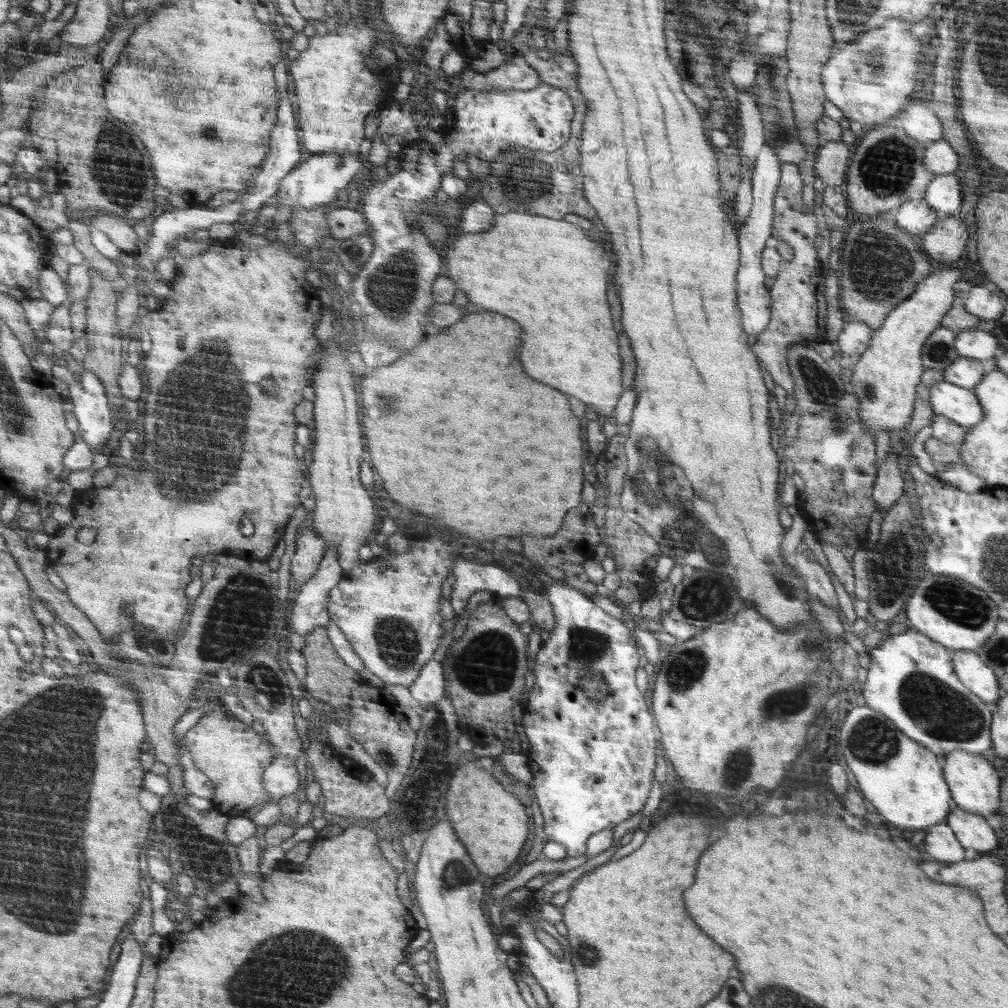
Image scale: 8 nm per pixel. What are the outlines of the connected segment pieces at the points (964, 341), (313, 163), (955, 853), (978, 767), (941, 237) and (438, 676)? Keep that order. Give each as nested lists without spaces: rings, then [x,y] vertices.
[[[966,329],[957,334],[955,348],[960,357],[982,361],[994,356],[998,342],[990,332]]]
[[[338,153],[312,154],[308,160],[299,163],[296,169],[292,169],[280,182],[279,189],[274,196],[278,196],[280,205],[296,207],[302,205],[304,208],[323,206],[332,203],[338,196],[340,190],[345,190],[346,186],[351,185],[353,179],[362,170],[362,162],[358,160],[358,155],[341,155]]]
[[[937,824],[929,829],[930,834],[926,836],[926,852],[941,862],[960,862],[964,860],[964,847],[960,844],[958,837],[955,835],[955,831],[948,825]]]
[[[954,751],[944,757],[945,777],[951,796],[955,797],[958,808],[982,815],[984,818],[1000,808],[1000,778],[988,758],[964,751]]]
[[[952,215],[940,220],[922,236],[921,244],[924,245],[928,256],[940,264],[956,262],[966,246],[968,232],[966,226]]]
[[[431,660],[426,663],[409,691],[414,700],[424,708],[442,699],[446,692],[441,662]]]

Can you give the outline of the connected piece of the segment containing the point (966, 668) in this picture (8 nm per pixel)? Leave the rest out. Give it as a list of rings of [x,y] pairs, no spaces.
[[[954,652],[953,663],[959,679],[985,703],[996,703],[1002,683],[997,673],[976,652]]]

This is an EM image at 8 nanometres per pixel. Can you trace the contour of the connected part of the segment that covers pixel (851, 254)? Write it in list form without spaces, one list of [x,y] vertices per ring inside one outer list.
[[[873,216],[872,220],[858,222],[856,226],[850,228],[846,246],[842,245],[841,248],[838,270],[840,307],[849,320],[865,322],[874,331],[883,326],[887,315],[903,300],[910,298],[918,289],[918,284],[924,282],[932,272],[932,264],[912,242],[912,234],[900,228],[891,216]]]

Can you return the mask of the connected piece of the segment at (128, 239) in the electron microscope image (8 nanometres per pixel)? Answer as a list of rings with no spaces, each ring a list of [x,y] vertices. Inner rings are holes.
[[[98,215],[91,219],[91,224],[109,234],[111,239],[124,251],[134,254],[141,250],[142,246],[138,245],[141,237],[138,236],[133,226],[126,222],[125,218],[120,218],[120,215]]]

